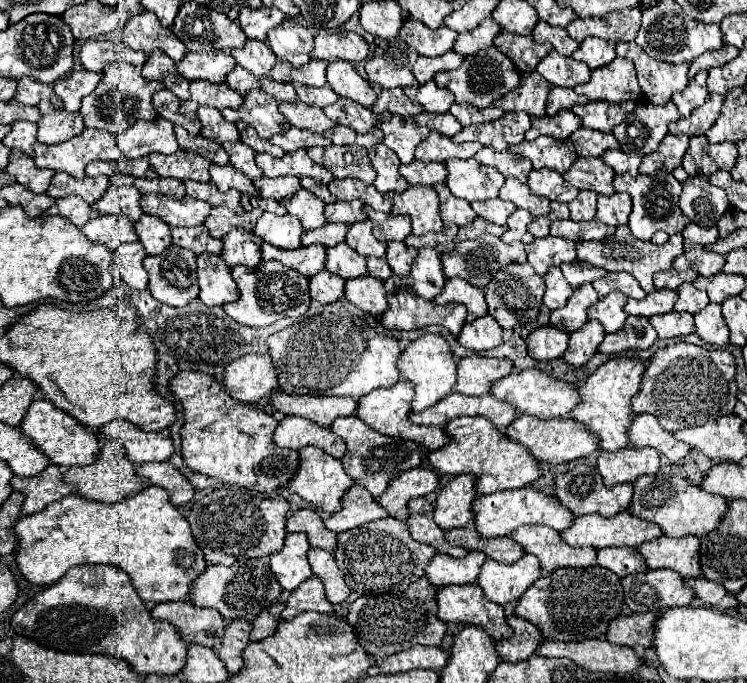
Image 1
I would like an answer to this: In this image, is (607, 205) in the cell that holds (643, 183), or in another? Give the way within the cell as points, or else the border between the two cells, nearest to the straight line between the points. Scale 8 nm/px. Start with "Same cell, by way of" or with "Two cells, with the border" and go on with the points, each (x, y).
Two cells, with the border (615, 192), (627, 192), (631, 196), (632, 213), (628, 218), (627, 225)

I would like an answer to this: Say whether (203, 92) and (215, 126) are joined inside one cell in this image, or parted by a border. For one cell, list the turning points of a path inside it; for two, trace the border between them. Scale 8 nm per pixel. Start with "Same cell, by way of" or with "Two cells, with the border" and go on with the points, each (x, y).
Two cells, with the border (197, 112), (198, 108), (201, 108), (202, 106), (216, 108), (217, 111), (221, 111)

